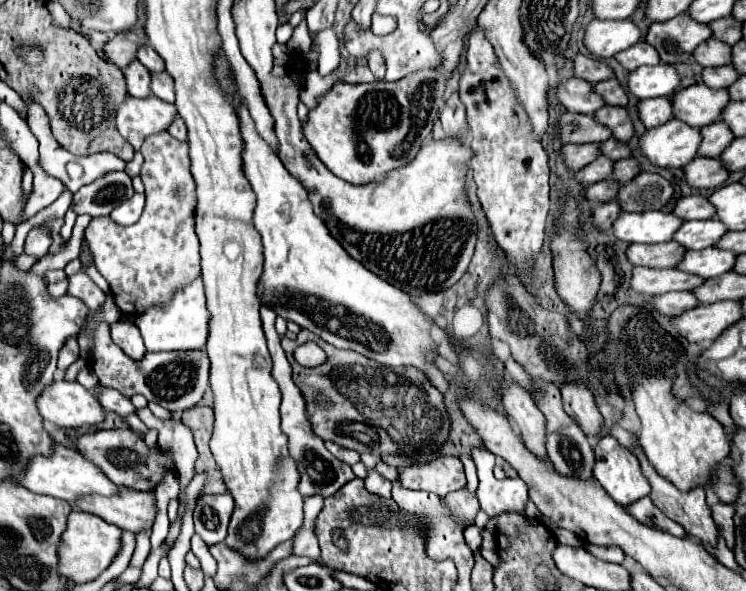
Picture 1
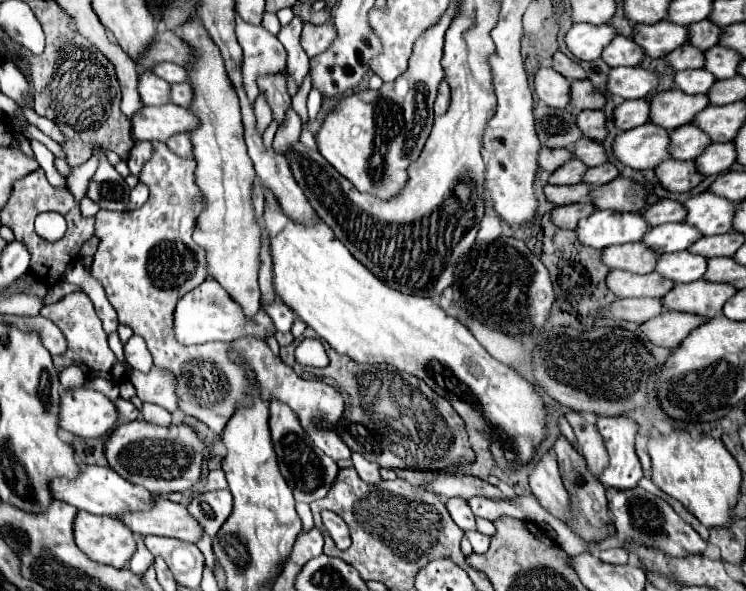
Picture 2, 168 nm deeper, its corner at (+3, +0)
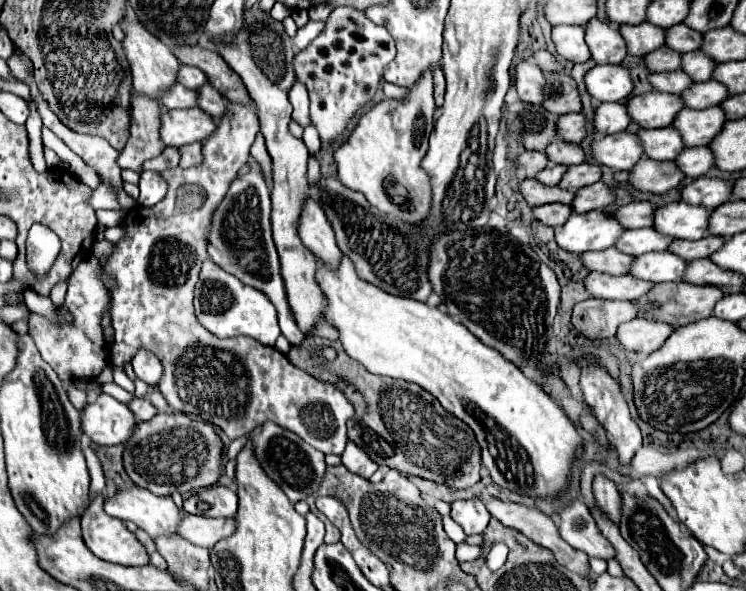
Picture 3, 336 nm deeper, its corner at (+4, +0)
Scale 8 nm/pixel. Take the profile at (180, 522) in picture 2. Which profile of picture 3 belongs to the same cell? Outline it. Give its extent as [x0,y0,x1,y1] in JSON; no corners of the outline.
[178,512,234,548]

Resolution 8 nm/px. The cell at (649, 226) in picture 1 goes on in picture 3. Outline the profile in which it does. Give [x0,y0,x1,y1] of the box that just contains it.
[556,210,624,252]

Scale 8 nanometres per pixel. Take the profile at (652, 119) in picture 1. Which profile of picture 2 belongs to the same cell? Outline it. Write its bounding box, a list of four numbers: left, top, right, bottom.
[613,100,649,130]

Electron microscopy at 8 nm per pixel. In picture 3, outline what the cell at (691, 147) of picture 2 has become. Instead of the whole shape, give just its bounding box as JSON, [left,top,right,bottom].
[638,126,686,160]

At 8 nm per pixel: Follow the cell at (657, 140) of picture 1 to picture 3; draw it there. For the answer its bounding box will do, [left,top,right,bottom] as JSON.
[592,132,644,170]

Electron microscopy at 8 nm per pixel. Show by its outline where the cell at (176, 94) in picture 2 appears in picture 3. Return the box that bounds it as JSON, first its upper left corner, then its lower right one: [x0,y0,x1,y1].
[196,84,226,118]

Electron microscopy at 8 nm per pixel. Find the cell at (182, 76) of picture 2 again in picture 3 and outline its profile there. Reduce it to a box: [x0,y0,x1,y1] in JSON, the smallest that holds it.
[176,66,206,90]

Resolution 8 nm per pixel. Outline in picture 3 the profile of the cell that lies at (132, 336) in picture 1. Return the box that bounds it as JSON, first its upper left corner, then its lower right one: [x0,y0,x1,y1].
[132,350,162,386]

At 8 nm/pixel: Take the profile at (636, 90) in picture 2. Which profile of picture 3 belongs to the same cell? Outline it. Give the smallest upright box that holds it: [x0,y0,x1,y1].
[586,66,634,102]

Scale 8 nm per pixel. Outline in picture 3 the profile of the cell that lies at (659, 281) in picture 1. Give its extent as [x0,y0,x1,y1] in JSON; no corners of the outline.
[584,272,652,300]

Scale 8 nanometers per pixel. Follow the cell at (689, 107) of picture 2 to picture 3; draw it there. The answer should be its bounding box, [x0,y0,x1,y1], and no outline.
[628,90,684,130]

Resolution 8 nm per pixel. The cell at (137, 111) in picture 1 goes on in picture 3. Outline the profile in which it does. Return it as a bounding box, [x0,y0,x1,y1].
[160,108,216,146]

